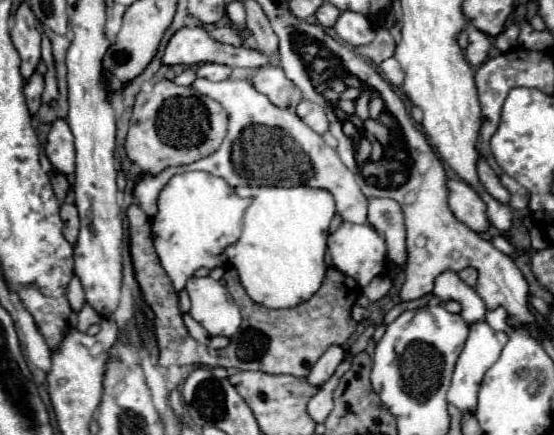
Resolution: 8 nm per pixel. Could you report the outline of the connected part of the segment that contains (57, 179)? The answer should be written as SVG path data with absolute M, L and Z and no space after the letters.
M53 173L53 177L51 177L51 185L53 185L55 197L57 197L59 201L63 201L63 199L67 197L67 193L71 191L71 185L69 185L67 177L61 175L61 173Z

